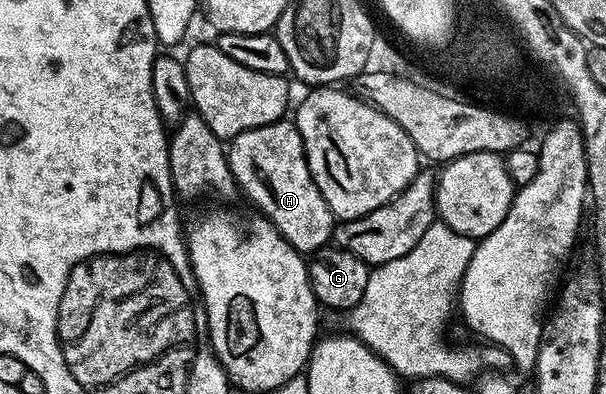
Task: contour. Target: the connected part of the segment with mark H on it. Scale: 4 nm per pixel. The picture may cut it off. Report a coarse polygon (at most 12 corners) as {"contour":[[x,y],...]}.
{"contour":[[292,119],[228,141],[234,185],[296,252],[335,217]]}

